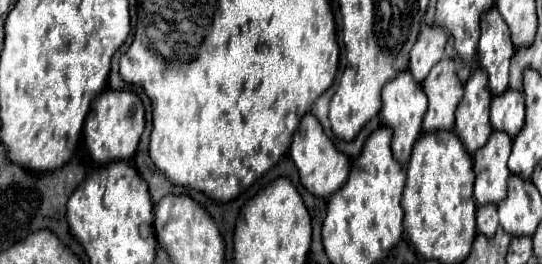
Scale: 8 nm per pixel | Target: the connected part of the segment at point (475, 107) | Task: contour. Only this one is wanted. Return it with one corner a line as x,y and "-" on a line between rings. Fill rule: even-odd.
477,68
465,84
465,96
455,110
453,128
461,142
465,142
465,148
469,152
481,148
487,142
489,134
493,132
489,122
489,102
491,92
487,86
487,74
485,70

